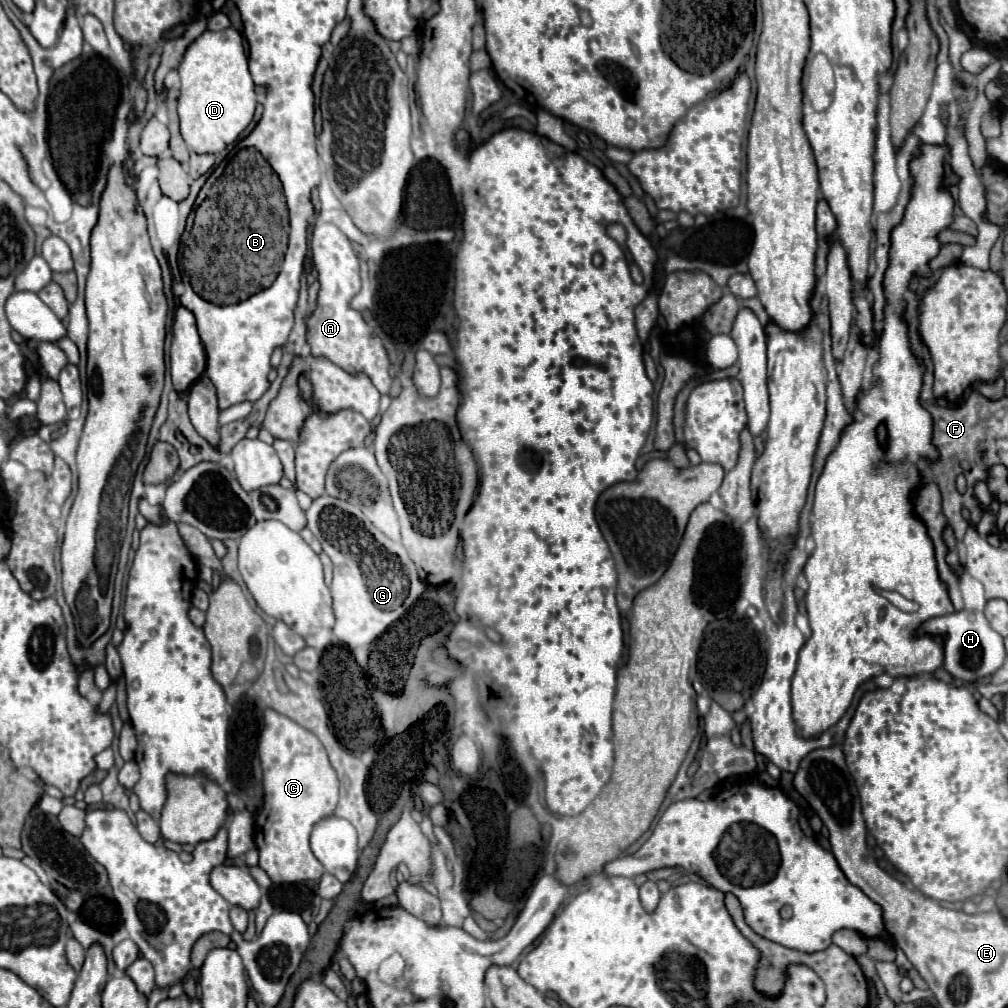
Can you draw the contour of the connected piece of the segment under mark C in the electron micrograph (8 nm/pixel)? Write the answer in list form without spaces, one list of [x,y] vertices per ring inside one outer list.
[[[266,708],[258,756],[264,770],[264,816],[266,816],[262,826],[264,842],[258,844],[260,852],[258,866],[276,884],[318,880],[322,876],[318,882],[320,898],[336,898],[342,890],[342,882],[338,882],[332,874],[324,874],[324,866],[314,858],[308,846],[312,826],[324,816],[330,816],[338,802],[336,772],[328,762],[322,742],[288,716],[272,708]]]

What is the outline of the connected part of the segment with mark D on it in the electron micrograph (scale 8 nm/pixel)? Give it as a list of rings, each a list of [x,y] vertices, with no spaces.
[[[206,30],[184,52],[178,66],[182,80],[178,98],[180,132],[190,150],[196,154],[218,154],[238,140],[254,118],[256,92],[248,70],[248,56],[238,30]]]

